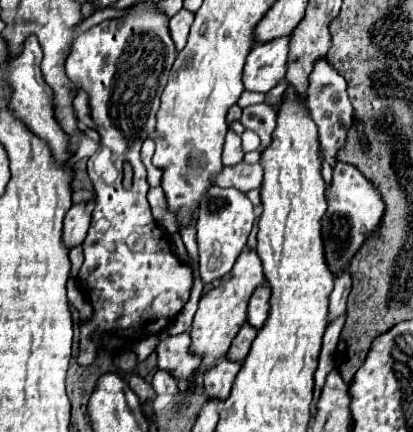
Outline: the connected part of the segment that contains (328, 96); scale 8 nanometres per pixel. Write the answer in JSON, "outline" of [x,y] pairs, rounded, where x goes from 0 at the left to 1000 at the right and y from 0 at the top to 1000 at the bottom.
{"outline":[[[770,132],[760,141],[760,160],[755,160],[751,183],[746,183],[741,243],[746,243],[751,266],[765,280],[770,303],[775,303],[775,336],[780,336],[785,373],[799,387],[814,387],[814,377],[818,377],[814,359],[838,336],[838,326],[843,326],[843,299],[857,289],[857,248],[852,248],[852,238],[843,229],[833,178],[794,146],[789,132]]]}

